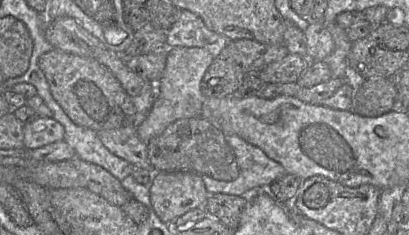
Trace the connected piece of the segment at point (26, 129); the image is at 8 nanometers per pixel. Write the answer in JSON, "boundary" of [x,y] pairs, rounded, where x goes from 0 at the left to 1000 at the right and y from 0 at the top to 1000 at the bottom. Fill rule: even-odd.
{"boundary":[[[93,498],[56,532],[59,630],[81,638],[159,591],[156,540],[127,498]]]}

